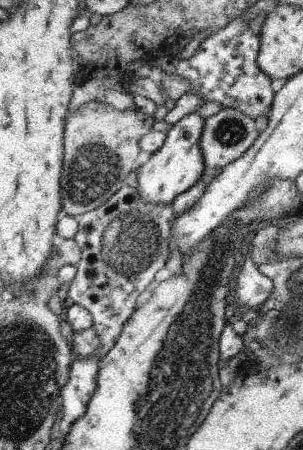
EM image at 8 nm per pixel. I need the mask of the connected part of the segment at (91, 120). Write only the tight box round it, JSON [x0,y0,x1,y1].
[59,98,155,217]

